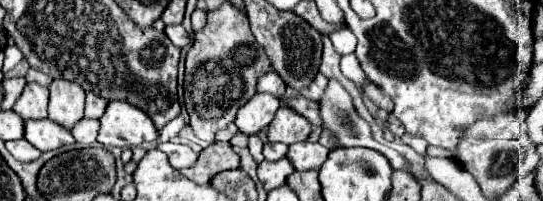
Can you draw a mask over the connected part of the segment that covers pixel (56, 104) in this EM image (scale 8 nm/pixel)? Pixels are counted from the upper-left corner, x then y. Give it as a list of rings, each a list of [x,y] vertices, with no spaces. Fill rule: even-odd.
[[[57,78],[49,86],[49,120],[71,130],[79,120],[83,120],[85,110],[85,92],[81,86]]]

